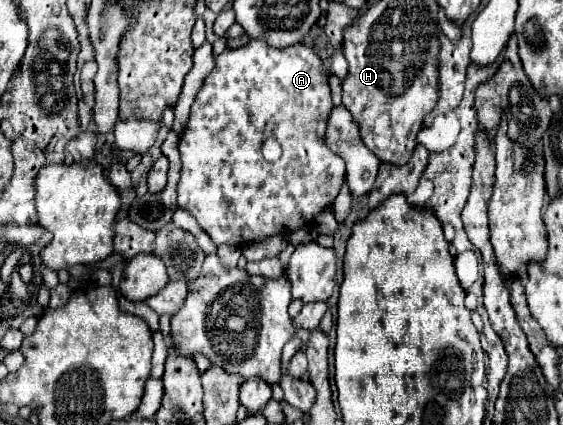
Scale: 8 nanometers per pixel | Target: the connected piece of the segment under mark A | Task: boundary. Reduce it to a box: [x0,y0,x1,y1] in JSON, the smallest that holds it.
[178,40,344,246]

